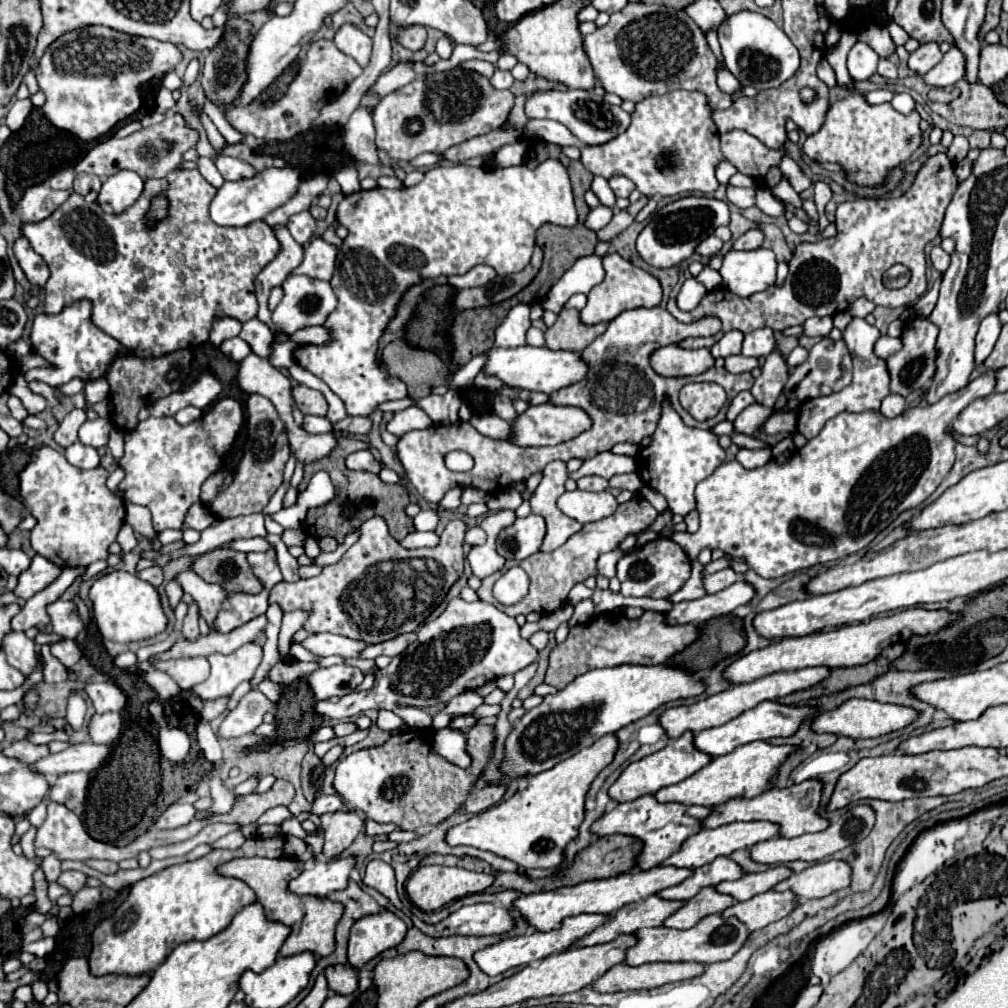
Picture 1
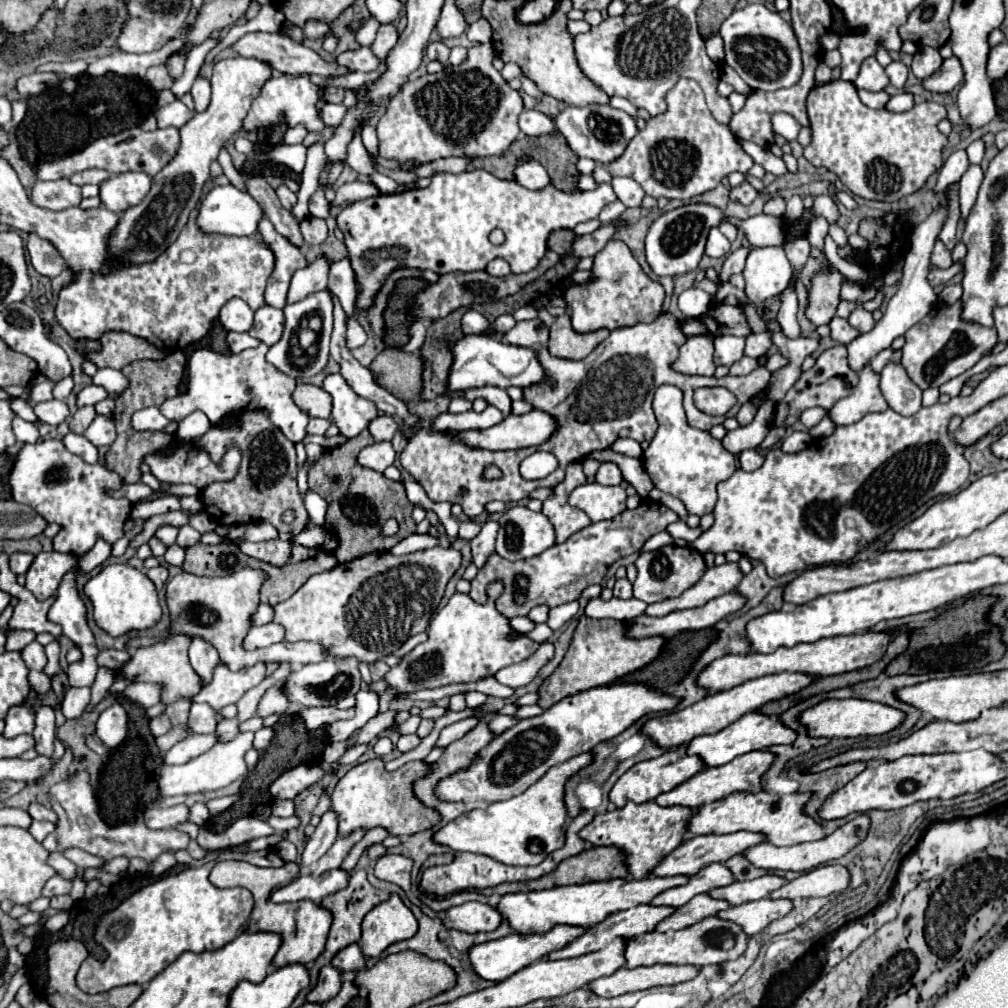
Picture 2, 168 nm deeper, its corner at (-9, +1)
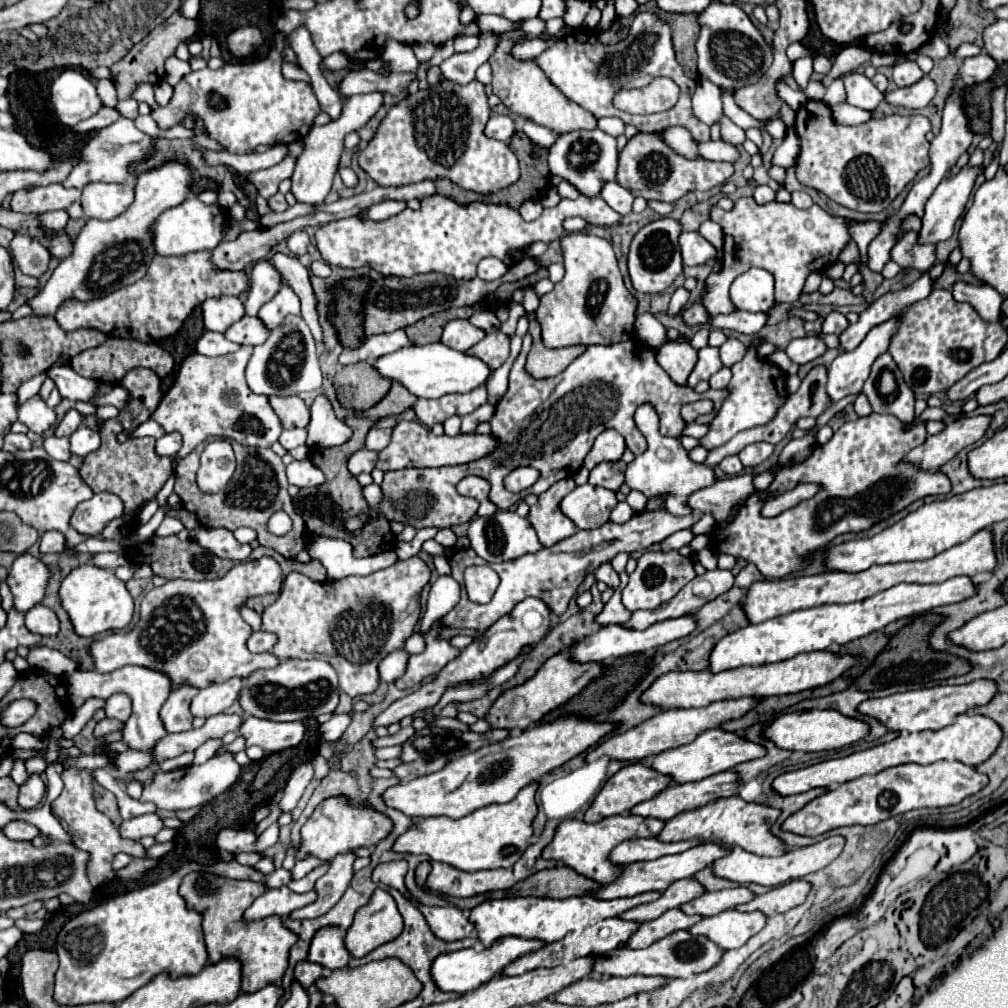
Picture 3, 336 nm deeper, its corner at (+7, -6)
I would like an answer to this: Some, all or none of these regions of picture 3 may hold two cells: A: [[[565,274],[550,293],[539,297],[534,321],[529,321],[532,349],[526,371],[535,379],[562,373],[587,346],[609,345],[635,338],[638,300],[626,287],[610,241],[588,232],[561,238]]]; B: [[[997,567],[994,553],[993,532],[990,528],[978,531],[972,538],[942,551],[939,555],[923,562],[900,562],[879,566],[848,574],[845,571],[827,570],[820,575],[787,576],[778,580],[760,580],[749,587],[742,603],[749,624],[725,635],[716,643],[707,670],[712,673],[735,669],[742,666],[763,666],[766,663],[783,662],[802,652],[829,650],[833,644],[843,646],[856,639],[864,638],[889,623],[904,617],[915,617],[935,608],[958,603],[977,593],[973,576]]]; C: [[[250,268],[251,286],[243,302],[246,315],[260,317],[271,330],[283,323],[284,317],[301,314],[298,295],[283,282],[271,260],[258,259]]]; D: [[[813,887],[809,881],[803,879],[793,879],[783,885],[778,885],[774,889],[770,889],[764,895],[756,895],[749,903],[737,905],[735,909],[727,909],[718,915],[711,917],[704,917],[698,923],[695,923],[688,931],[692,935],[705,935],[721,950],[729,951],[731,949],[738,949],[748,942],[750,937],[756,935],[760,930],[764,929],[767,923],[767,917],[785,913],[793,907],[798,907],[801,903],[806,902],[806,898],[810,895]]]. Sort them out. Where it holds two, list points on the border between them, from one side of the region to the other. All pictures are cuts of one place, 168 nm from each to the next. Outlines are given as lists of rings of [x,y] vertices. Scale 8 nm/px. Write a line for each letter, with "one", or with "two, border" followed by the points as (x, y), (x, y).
A: two, border (536, 319), (540, 327), (542, 342), (546, 346), (552, 348), (568, 345), (586, 346)
B: two, border (972, 578), (962, 574), (942, 582), (898, 582), (859, 600), (800, 608), (749, 624)
C: two, border (283, 282), (271, 299), (259, 309), (257, 315)
D: two, border (735, 909), (743, 911), (761, 910), (767, 916)

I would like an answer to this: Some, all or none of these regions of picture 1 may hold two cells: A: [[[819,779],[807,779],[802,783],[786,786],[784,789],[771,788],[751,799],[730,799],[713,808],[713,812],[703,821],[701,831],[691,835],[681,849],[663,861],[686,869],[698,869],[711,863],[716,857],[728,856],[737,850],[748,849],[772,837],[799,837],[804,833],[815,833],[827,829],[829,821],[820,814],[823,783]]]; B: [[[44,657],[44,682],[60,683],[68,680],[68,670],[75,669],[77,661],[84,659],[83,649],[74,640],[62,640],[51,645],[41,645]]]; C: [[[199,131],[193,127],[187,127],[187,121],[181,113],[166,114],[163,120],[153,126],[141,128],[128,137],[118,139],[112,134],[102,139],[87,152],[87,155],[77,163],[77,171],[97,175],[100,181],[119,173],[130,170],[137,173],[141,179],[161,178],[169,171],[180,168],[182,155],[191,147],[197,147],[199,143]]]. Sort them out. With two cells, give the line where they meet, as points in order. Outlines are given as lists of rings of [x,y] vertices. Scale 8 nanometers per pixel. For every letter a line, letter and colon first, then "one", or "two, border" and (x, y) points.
A: two, border (703, 827), (715, 828), (721, 824), (739, 820), (771, 820), (779, 826), (780, 835)
B: two, border (50, 645), (49, 651), (67, 670)
C: one

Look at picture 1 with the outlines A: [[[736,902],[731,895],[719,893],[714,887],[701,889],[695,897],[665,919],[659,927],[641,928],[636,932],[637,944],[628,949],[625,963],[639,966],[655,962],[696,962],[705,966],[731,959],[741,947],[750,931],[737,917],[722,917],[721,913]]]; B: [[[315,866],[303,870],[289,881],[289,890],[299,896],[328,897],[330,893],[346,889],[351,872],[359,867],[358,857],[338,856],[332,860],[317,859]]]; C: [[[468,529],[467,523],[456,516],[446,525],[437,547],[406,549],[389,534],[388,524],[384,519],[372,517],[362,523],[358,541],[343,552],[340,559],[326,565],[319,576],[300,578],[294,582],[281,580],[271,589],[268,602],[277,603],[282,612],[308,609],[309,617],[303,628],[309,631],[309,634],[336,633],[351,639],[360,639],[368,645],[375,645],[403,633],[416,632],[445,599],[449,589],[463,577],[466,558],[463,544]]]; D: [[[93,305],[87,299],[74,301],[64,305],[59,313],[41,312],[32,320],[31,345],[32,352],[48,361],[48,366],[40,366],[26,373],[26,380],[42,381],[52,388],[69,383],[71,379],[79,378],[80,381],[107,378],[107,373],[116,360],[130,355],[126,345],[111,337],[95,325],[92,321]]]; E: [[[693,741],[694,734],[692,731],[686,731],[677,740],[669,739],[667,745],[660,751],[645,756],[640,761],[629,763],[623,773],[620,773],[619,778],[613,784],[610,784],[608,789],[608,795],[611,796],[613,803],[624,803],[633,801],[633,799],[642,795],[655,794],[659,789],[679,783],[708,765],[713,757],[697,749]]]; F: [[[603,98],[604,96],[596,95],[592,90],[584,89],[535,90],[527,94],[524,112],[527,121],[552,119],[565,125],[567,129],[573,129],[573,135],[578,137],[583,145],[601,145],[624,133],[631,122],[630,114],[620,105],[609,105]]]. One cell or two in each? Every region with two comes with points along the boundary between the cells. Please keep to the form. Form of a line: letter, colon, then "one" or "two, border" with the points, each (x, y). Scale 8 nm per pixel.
A: two, border (720, 914), (707, 914), (689, 928), (673, 928), (663, 925)
B: one
C: one
D: one
E: one
F: one

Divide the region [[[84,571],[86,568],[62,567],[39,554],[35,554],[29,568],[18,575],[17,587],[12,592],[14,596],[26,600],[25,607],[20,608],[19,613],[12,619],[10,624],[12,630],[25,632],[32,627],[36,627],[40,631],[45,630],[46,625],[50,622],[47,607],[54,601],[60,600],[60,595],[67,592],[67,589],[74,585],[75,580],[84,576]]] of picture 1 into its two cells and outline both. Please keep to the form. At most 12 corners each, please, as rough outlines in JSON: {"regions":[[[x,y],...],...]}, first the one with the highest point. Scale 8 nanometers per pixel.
{"regions":[[[35,554],[12,593],[23,600],[53,583],[59,564]],[[63,567],[53,583],[26,600],[12,630],[45,630],[47,607],[60,600],[86,568]]]}

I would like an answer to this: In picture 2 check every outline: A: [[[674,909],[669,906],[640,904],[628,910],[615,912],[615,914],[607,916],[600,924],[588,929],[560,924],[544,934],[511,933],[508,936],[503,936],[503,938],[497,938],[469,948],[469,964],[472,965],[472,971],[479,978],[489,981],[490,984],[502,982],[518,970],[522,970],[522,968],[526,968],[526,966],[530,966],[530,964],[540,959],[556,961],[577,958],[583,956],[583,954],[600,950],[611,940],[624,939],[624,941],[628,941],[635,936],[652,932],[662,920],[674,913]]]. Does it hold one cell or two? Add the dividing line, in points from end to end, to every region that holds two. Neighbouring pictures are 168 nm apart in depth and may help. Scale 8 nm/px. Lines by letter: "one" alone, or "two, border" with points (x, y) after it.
A: two, border (586, 931), (583, 931), (562, 947), (553, 949), (545, 958)

